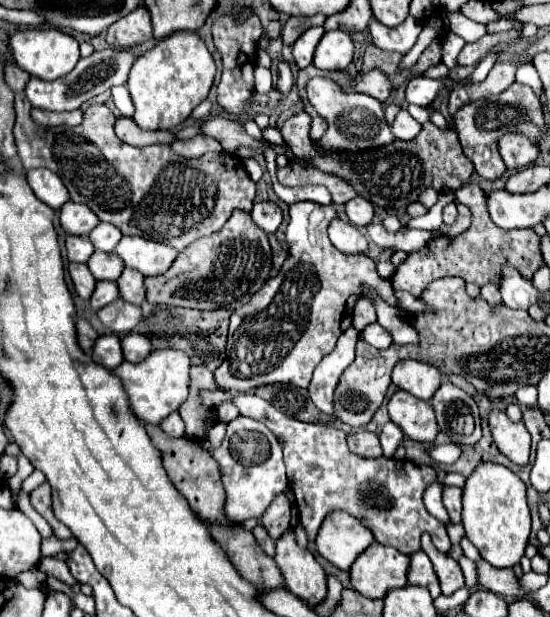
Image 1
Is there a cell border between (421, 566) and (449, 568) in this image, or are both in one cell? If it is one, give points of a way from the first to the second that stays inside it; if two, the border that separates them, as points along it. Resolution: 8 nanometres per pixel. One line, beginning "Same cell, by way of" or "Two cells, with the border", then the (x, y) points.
Two cells, with the border (420, 550), (423, 550), (431, 560), (442, 594)

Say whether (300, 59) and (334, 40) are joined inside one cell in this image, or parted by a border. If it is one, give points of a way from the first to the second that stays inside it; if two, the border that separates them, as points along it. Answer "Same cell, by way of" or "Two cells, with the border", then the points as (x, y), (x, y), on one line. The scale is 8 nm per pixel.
Two cells, with the border (313, 64), (315, 49), (318, 47), (321, 37), (326, 32)

